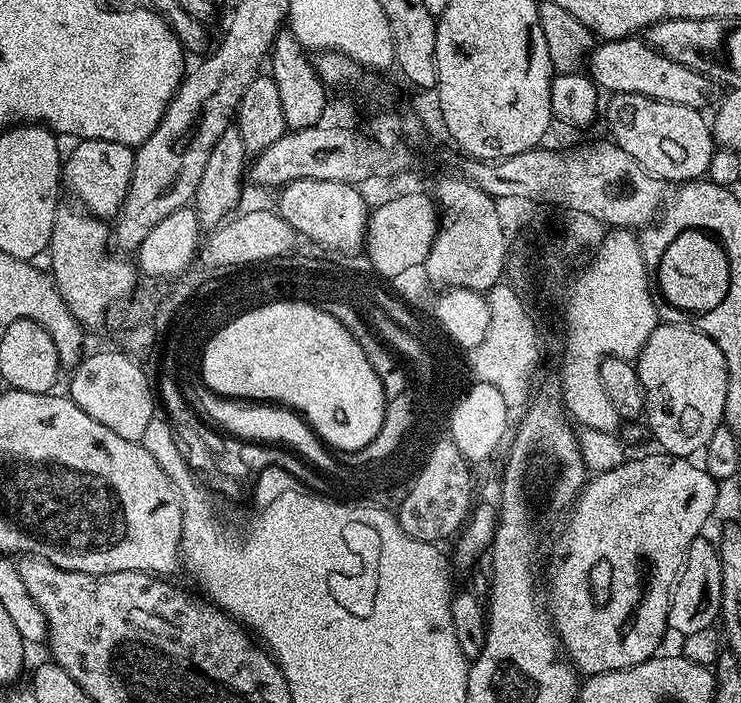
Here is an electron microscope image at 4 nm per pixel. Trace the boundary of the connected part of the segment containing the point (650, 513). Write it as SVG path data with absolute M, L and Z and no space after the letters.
M656 450L653 456L640 456L637 460L628 458L616 469L595 473L580 491L580 498L570 512L572 521L569 522L568 529L560 540L561 556L557 558L556 565L552 568L552 596L550 592L550 615L554 631L560 637L563 651L577 673L596 676L599 672L633 668L661 651L660 643L664 640L664 632L669 631L668 607L672 601L672 590L680 569L684 567L686 550L690 542L694 542L694 538L705 531L704 523L716 508L718 481L699 463L691 464L692 462L689 457L670 456L663 450Z

